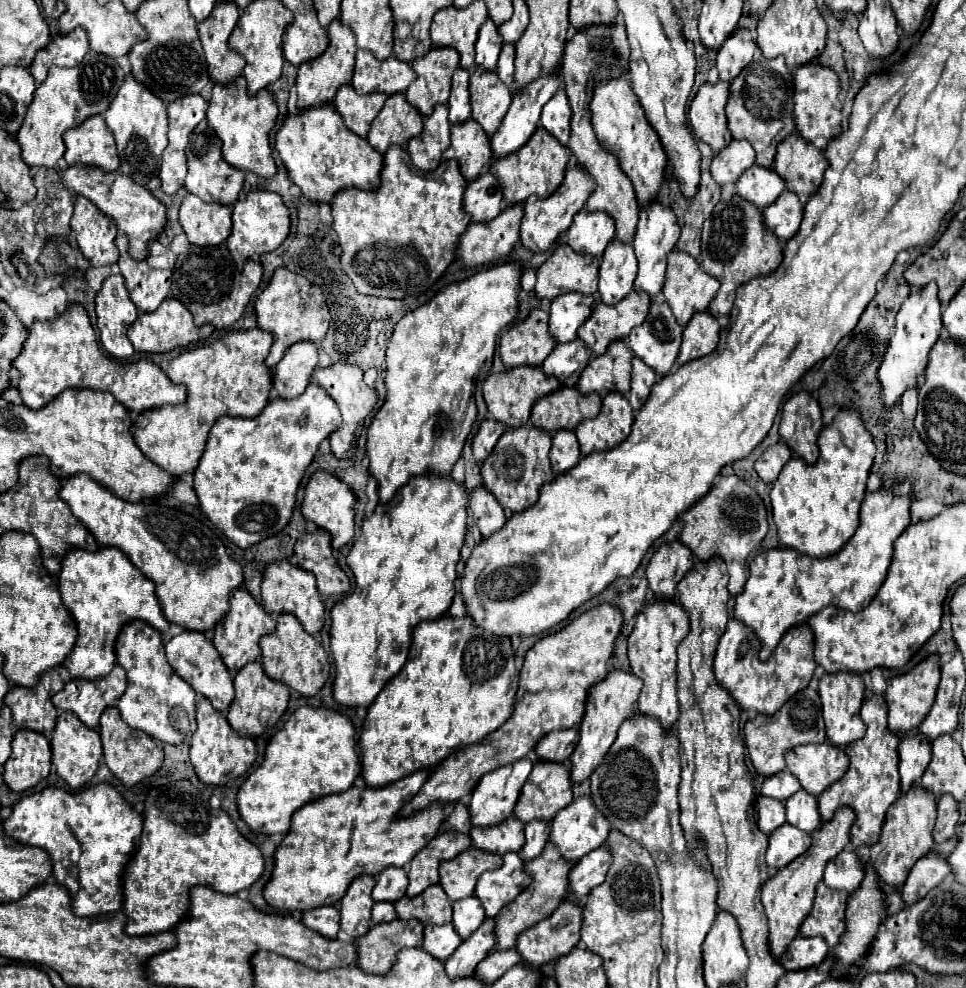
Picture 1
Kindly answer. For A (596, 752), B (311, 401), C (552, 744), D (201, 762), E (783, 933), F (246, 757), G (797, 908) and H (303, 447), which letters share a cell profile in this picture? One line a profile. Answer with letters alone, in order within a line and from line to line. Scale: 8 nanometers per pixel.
A
B H
C
D F
E G

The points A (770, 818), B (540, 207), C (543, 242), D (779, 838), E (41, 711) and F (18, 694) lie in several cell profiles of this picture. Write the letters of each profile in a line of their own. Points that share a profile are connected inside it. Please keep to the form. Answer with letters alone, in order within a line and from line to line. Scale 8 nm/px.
A
B C
D
E F

